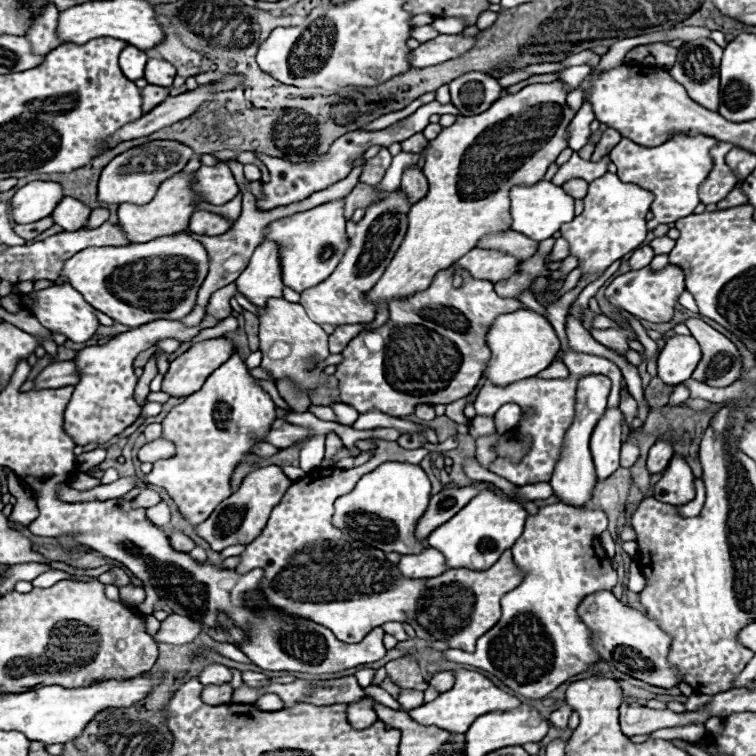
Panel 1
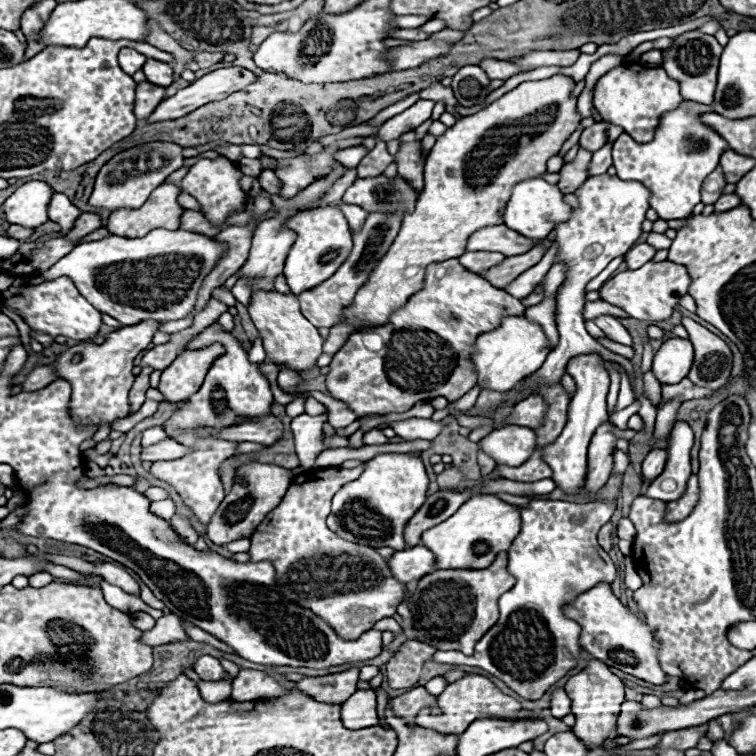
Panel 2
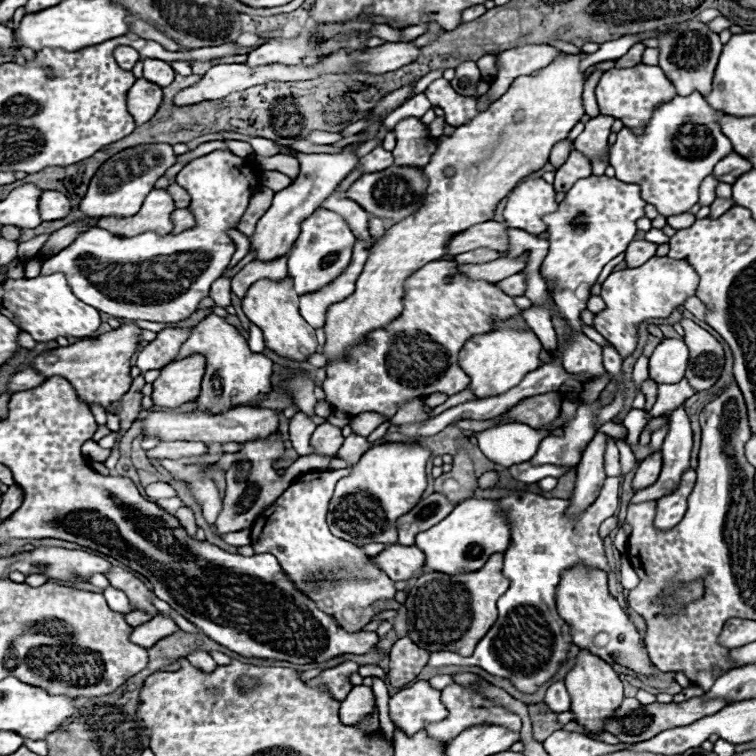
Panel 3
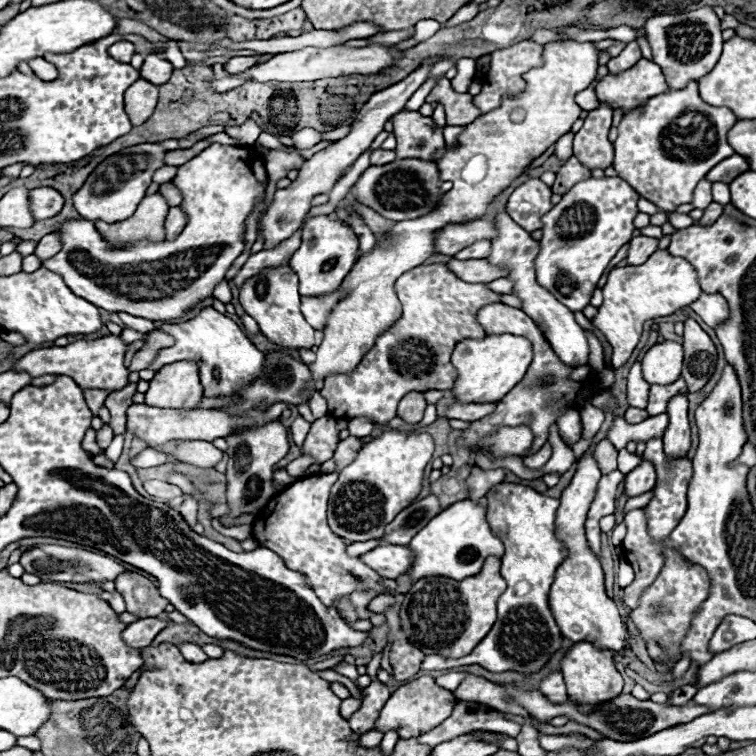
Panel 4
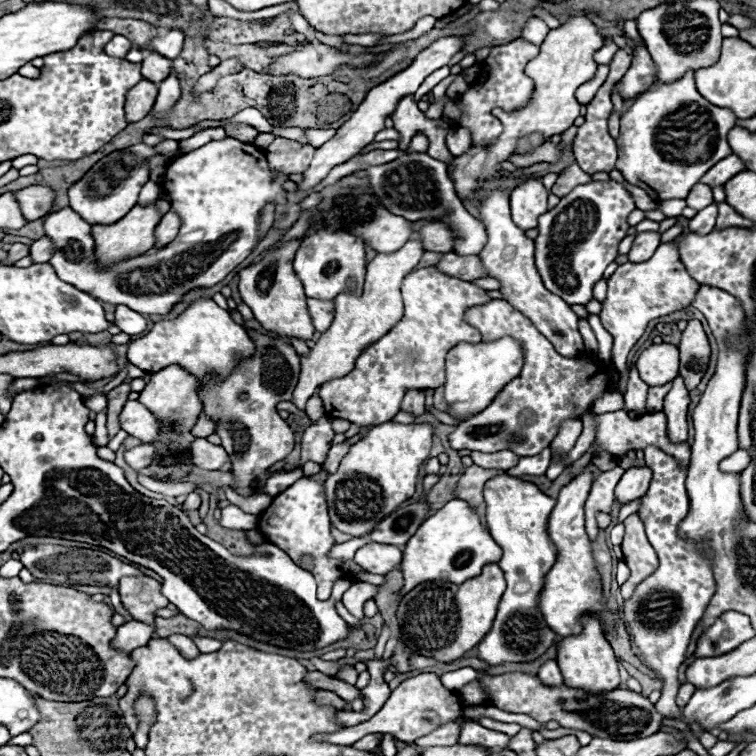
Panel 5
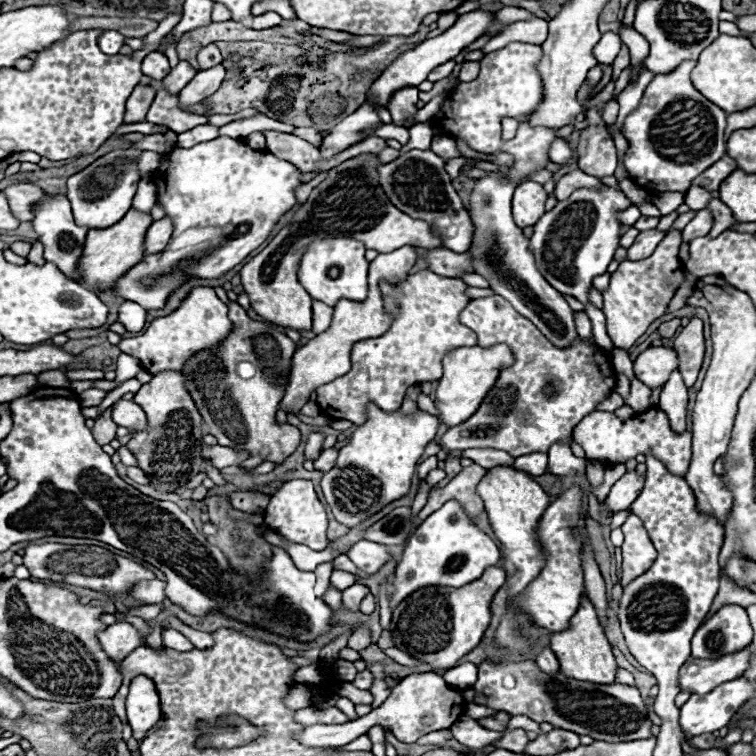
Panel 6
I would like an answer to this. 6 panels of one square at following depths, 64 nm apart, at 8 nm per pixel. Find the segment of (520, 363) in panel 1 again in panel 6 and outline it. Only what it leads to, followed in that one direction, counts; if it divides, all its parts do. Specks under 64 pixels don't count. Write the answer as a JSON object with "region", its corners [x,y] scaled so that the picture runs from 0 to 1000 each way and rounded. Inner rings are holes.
{"region":[[[667,455],[651,458],[651,460],[635,460],[635,458],[622,458],[622,460],[603,460],[593,466],[585,476],[587,481],[587,497],[579,505],[577,513],[577,540],[585,545],[585,558],[593,563],[603,563],[614,556],[619,556],[632,540],[635,532],[640,532],[640,524],[646,516],[659,503],[659,492],[667,484],[677,484],[677,463]]]}

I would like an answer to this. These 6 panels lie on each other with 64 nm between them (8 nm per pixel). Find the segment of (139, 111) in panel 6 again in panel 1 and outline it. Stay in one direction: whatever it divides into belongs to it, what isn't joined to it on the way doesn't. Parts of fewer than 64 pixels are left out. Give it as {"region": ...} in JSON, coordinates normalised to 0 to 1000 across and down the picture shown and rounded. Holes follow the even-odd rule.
{"region":[[[196,111],[193,116],[188,116],[188,146],[190,151],[201,143],[206,143],[212,135],[217,135],[217,130],[222,130],[225,116],[214,116],[214,114],[204,114]]]}

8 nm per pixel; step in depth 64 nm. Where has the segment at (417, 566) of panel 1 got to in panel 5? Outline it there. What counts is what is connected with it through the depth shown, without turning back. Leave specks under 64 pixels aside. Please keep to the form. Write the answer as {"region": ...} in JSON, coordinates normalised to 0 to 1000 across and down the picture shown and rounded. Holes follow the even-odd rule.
{"region":[[[487,720],[481,725],[476,725],[468,735],[468,741],[487,757],[492,759],[513,759],[519,754],[529,751],[529,741],[532,741],[534,730],[529,730],[529,725],[519,722],[519,720]]]}

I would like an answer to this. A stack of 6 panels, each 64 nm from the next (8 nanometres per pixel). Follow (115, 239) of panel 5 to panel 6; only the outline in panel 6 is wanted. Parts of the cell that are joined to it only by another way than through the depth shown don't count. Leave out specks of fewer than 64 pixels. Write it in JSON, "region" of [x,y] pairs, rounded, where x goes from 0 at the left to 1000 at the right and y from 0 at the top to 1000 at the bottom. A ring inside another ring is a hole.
{"region":[[[172,275],[169,283],[159,294],[153,294],[153,299],[143,299],[143,304],[116,304],[116,317],[108,333],[108,344],[106,344],[108,376],[127,386],[146,381],[153,373],[153,368],[164,362],[164,357],[175,354],[188,341],[193,307],[201,294],[204,291],[198,283]]]}

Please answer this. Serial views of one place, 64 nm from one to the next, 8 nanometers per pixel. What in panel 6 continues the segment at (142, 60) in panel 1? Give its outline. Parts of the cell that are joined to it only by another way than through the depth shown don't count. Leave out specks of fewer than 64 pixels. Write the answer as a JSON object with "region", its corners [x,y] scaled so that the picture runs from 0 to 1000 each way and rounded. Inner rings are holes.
{"region":[[[140,40],[132,48],[130,58],[132,58],[132,66],[138,66],[138,71],[156,71],[159,63],[164,61],[164,48],[153,40]]]}

